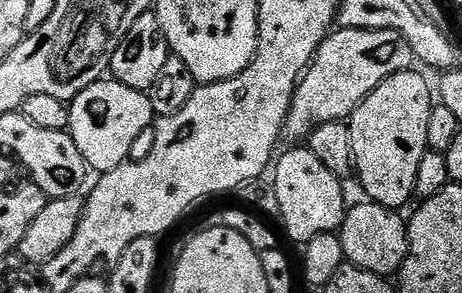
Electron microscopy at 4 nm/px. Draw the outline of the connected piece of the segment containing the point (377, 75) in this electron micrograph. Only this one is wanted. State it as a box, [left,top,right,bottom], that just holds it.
[284,29,416,139]

